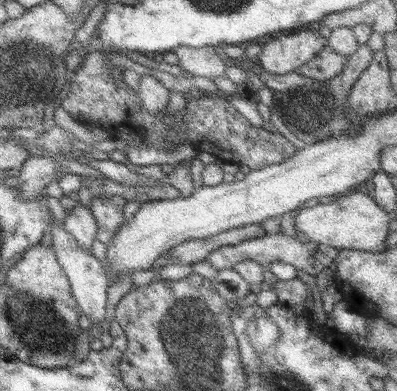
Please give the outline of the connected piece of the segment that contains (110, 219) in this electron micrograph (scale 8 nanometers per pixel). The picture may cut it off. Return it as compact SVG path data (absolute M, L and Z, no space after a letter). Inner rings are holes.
M93 198L90 211L98 224L96 240L109 245L119 227L124 223L123 206L125 202L117 202L115 198Z

